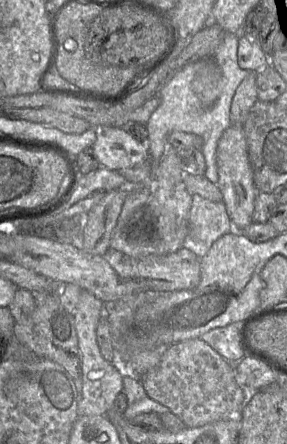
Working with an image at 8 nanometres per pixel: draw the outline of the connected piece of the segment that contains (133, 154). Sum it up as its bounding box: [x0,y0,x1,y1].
[92,127,148,171]

